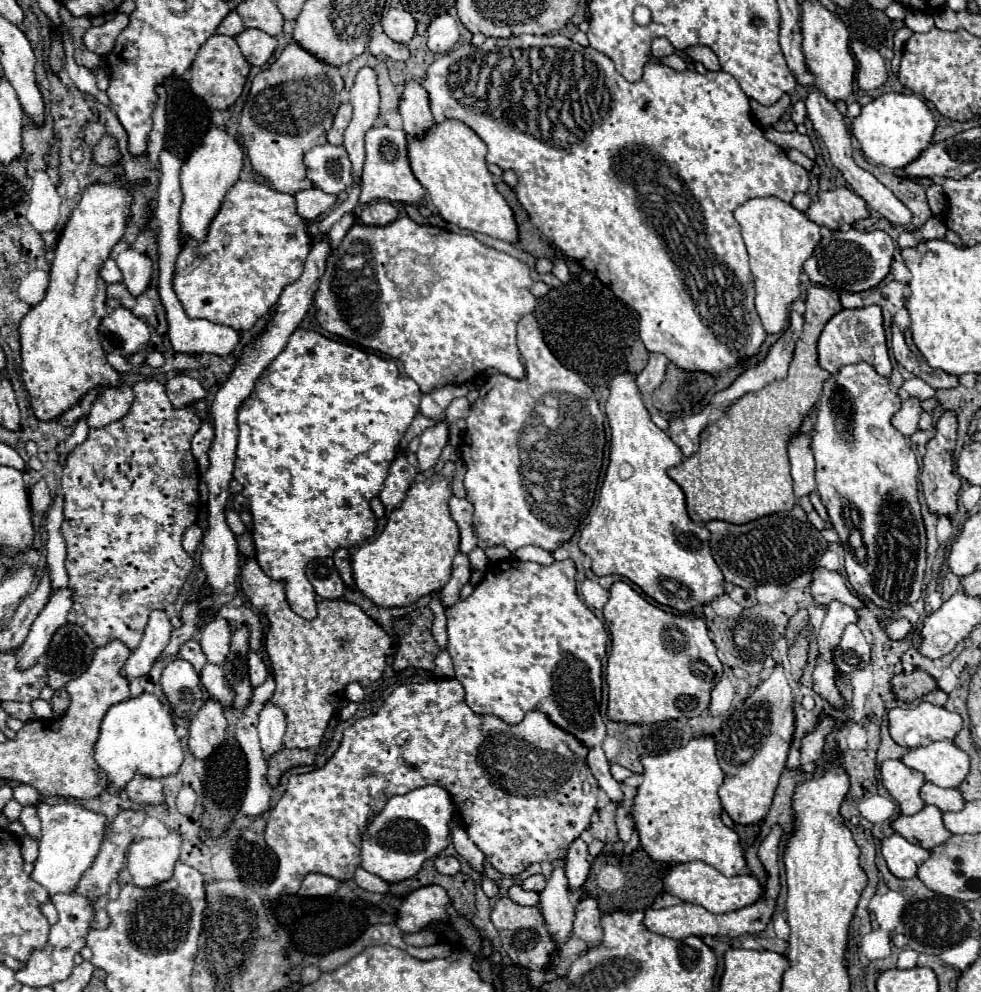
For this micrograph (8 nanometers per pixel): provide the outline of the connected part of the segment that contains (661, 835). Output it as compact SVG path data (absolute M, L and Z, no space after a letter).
M692 739L686 747L674 749L672 753L644 755L640 763L644 767L644 781L638 787L630 815L640 837L640 847L650 859L670 865L700 859L726 877L744 871L746 861L740 839L720 819L722 807L718 789L724 781L724 773L716 759L714 739Z

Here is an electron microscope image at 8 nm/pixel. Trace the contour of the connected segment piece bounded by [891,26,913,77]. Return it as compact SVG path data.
M904 26L903 28L899 29L894 36L894 57L891 60L891 67L892 67L892 72L894 75L897 77L898 76L898 69L900 65L900 61L904 52L904 45L909 39L909 37L913 34L913 32Z

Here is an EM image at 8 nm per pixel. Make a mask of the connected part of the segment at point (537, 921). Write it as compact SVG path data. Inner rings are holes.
M502 897L496 901L496 905L492 909L492 923L496 925L496 929L502 937L504 951L516 965L522 965L526 969L546 969L550 965L552 953L558 951L558 945L552 939L538 907L522 907L518 903L514 903L512 899Z

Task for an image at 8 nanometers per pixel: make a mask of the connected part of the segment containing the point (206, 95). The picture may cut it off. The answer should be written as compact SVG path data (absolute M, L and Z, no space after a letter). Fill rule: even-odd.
M212 35L204 47L200 49L198 57L192 63L192 77L194 77L194 93L206 101L208 107L212 109L226 109L230 107L244 89L244 83L248 79L248 71L250 65L246 63L246 59L242 57L234 37L226 37L226 35Z

